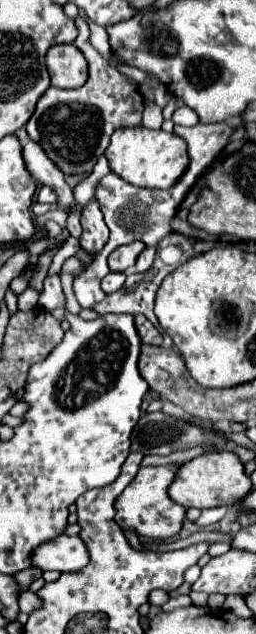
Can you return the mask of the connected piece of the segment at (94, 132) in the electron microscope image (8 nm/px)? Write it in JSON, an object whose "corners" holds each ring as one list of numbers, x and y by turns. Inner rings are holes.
{"corners":[[78,16,74,18,74,22,78,28,78,38,74,40,74,44,88,60,90,78,78,90,62,90,50,86,40,98,32,118,28,120,26,132,36,144,42,146,46,156,50,156,50,160,54,160,54,164,66,176,84,176,92,172,96,160,104,154,104,148,110,144,110,136,114,130,140,126,144,96,140,94,134,80,124,76,90,44,90,28,86,18]]}

